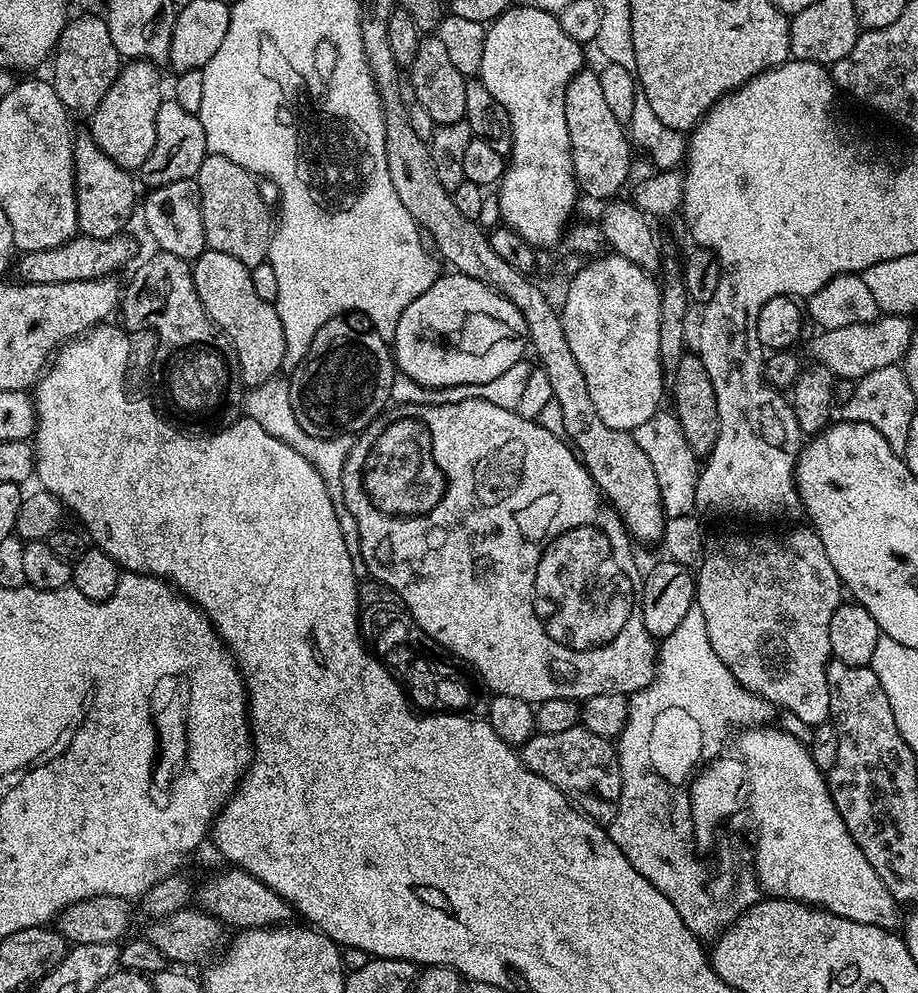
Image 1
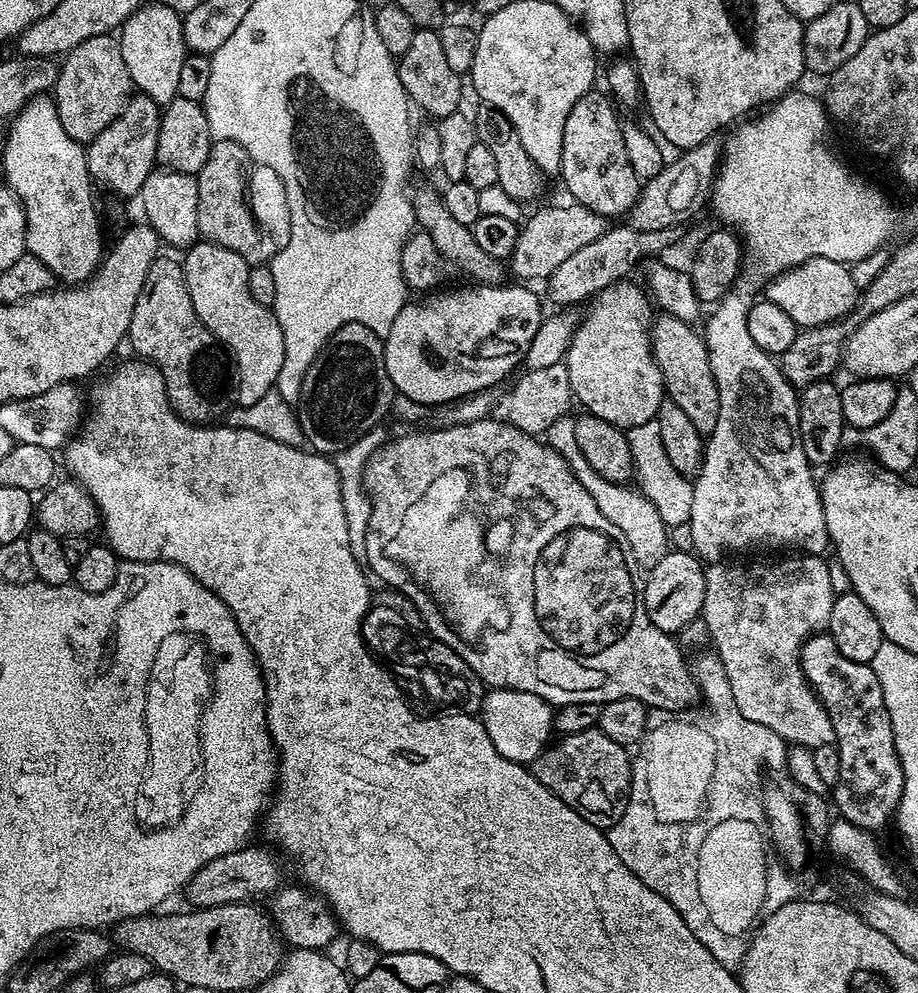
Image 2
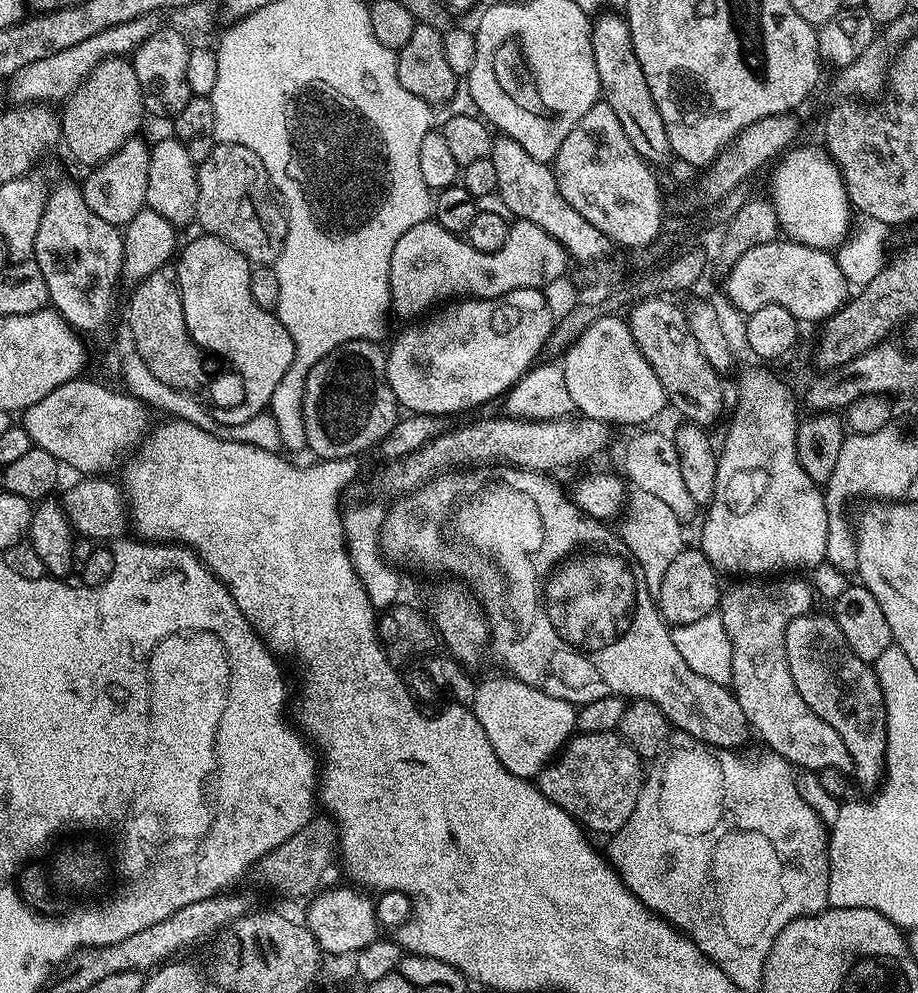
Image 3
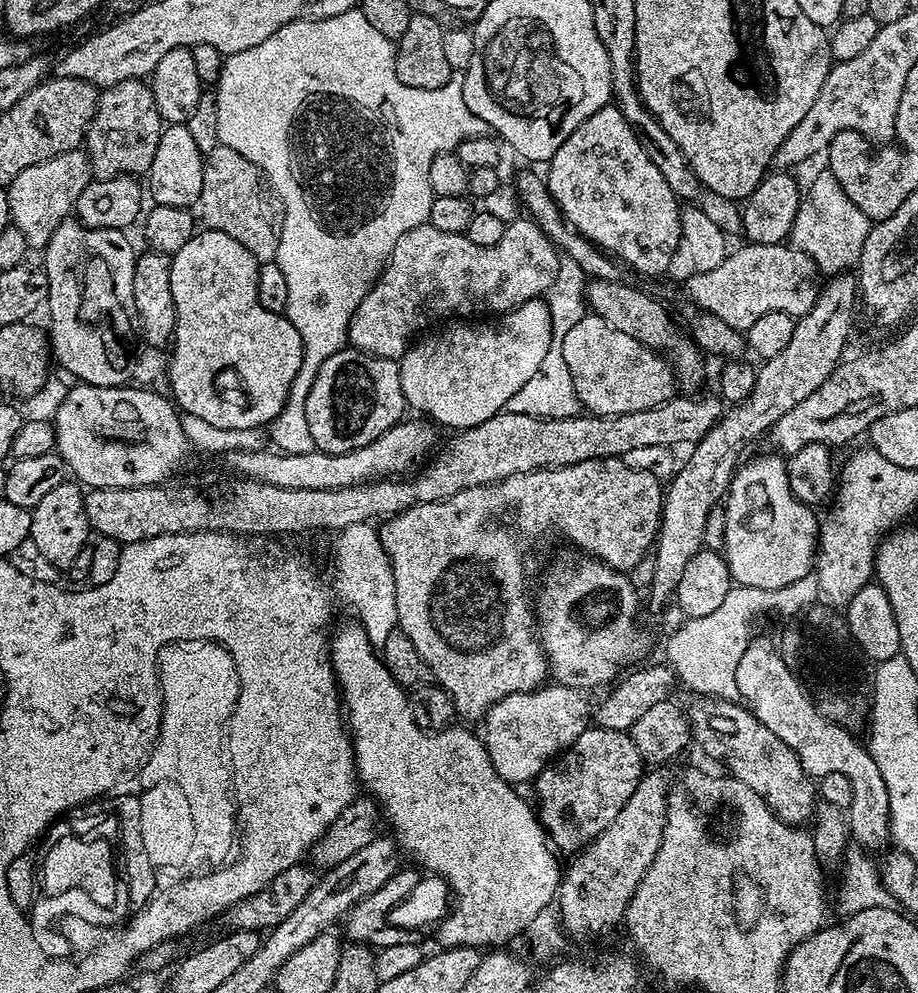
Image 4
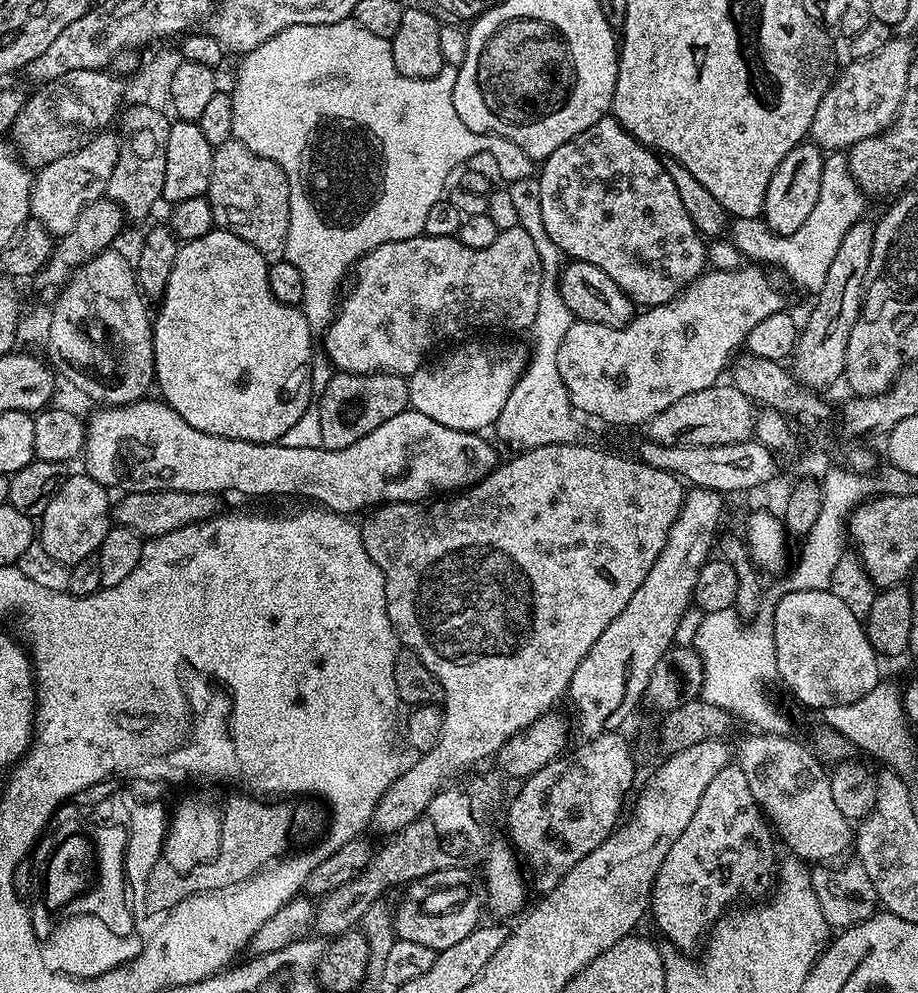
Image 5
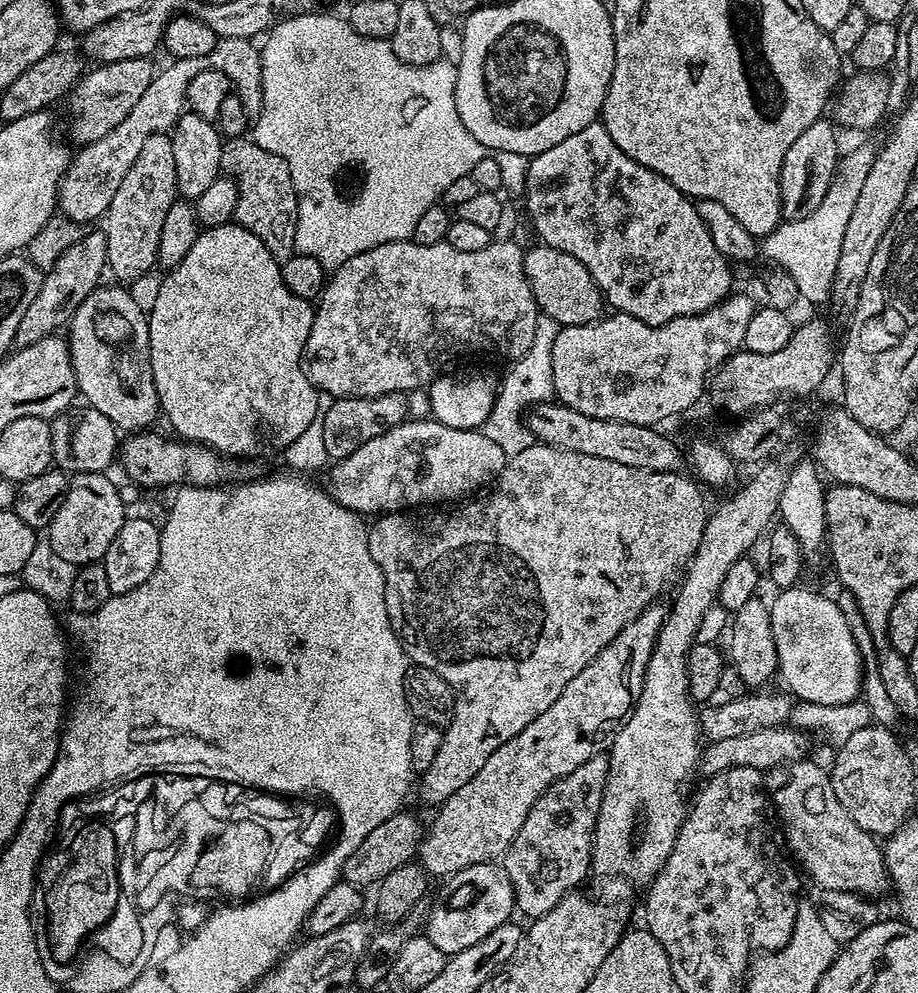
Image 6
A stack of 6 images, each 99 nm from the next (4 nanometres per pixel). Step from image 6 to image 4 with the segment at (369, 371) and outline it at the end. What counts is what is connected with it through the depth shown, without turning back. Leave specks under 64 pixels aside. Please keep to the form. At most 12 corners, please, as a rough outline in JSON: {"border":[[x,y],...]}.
{"border":[[532,219],[494,246],[398,238],[348,344],[399,361],[441,322],[543,297],[561,255]]}

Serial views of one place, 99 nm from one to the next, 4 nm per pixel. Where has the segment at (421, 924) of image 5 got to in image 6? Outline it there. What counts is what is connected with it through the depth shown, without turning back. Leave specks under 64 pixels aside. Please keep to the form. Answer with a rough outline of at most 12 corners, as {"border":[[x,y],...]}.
{"border":[[499,863],[443,881],[460,902],[429,907],[423,935],[445,958],[509,923],[516,912]]}

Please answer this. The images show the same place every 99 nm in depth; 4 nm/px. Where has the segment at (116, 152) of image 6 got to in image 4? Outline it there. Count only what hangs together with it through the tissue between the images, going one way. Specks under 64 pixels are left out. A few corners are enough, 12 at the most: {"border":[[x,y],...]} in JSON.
{"border":[[80,148],[6,188],[11,227],[44,249],[93,179]]}

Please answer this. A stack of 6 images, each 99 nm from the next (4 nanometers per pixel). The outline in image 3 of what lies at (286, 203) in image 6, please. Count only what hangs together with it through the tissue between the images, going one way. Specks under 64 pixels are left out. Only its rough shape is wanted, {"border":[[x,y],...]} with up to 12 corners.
{"border":[[218,142],[199,161],[195,223],[275,265],[288,225],[262,158]]}

